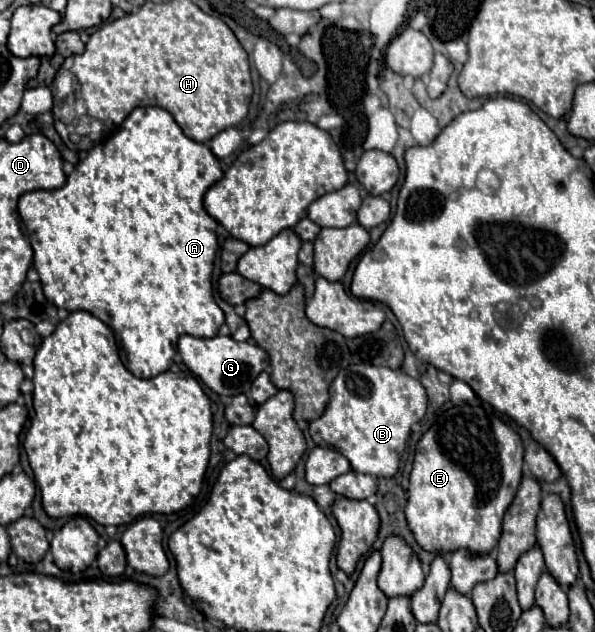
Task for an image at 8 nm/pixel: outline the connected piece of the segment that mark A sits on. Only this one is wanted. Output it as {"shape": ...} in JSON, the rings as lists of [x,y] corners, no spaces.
{"shape":[[[137,107],[121,125],[121,129],[109,137],[103,143],[97,143],[87,157],[75,165],[75,171],[67,177],[67,183],[61,189],[51,189],[51,191],[29,191],[21,195],[19,199],[19,217],[25,223],[25,229],[31,239],[31,247],[35,251],[33,255],[33,265],[41,277],[43,293],[45,297],[55,305],[63,307],[67,311],[89,311],[95,317],[99,317],[103,323],[107,323],[113,333],[117,335],[119,349],[121,349],[121,361],[123,365],[135,375],[135,377],[155,377],[163,371],[167,371],[173,365],[175,359],[175,349],[177,339],[181,335],[193,335],[193,337],[215,337],[219,327],[225,323],[225,315],[221,307],[213,299],[213,287],[211,287],[211,273],[213,273],[213,261],[217,253],[217,221],[205,211],[203,207],[203,195],[205,191],[223,177],[219,159],[211,153],[211,149],[203,143],[191,141],[185,137],[181,127],[175,123],[169,111],[161,107]]]}

